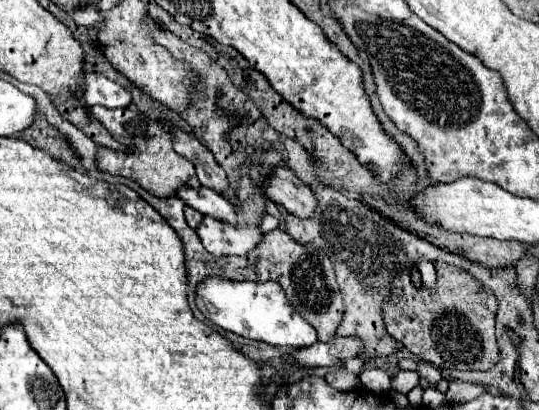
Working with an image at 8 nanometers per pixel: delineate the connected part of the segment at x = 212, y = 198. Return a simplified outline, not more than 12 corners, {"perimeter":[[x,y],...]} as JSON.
{"perimeter":[[207,187],[181,189],[187,205],[217,221],[237,225],[237,209]]}

